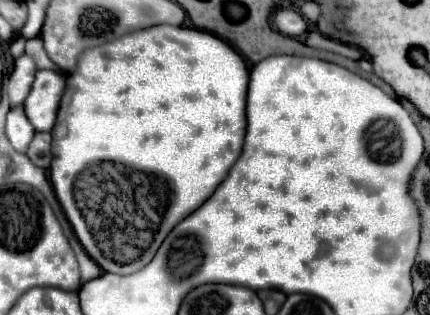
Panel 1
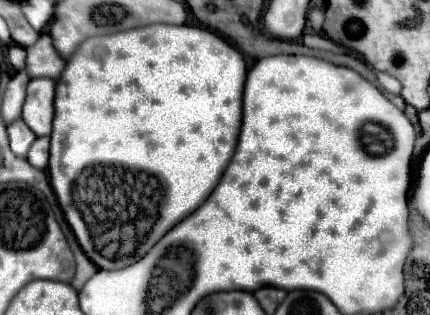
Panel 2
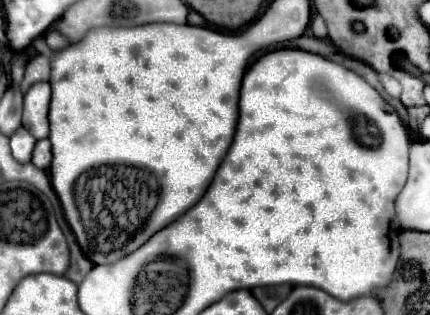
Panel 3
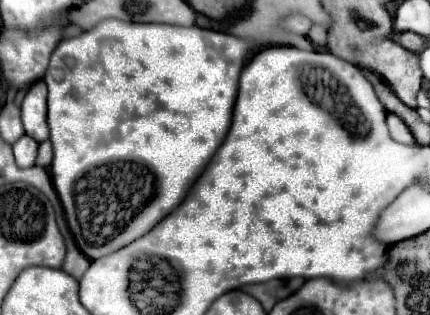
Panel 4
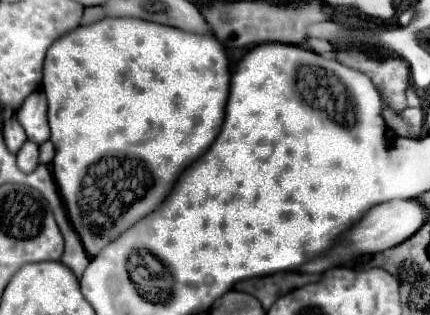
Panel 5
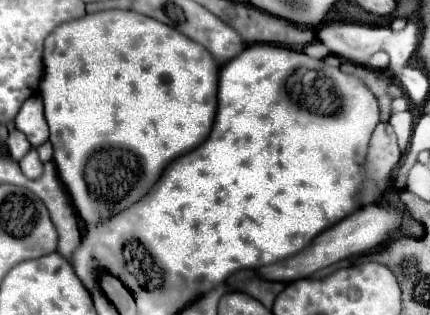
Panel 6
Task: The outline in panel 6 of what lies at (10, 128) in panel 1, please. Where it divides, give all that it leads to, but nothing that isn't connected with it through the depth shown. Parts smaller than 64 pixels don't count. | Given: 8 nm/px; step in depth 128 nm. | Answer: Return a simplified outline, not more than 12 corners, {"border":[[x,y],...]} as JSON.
{"border":[[36,148],[20,160],[20,168],[28,178],[42,174],[42,162]]}

